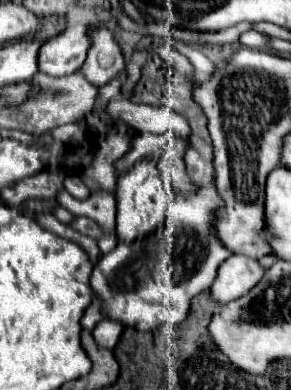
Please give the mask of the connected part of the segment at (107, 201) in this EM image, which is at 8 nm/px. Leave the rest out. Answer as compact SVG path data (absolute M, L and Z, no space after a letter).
M68 192L58 194L58 202L66 206L76 216L88 216L98 226L104 228L104 232L114 230L114 216L116 216L116 204L114 204L114 192L98 192L92 194L88 200L76 200Z

